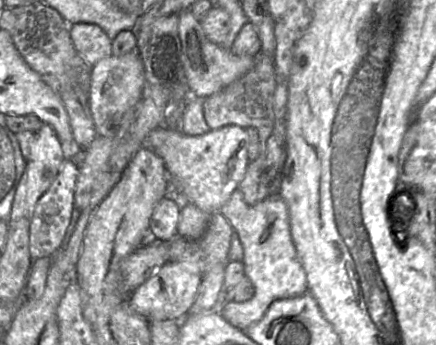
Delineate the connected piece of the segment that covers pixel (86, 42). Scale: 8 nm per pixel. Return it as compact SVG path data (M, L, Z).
M74 23L69 33L78 54L91 66L112 55L112 40L96 24Z

